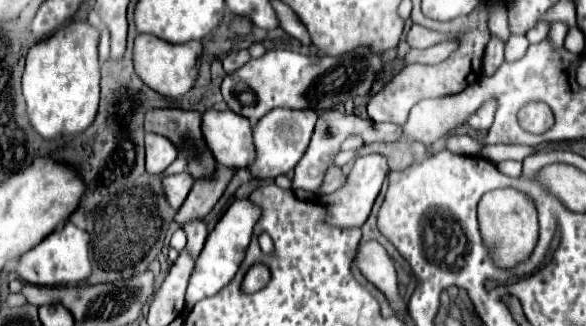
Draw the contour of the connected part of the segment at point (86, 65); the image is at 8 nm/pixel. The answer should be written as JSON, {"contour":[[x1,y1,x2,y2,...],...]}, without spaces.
{"contour":[[71,22,29,50,23,72,23,96,31,128,35,128,41,138,55,140,65,134,75,136,93,124,99,108,97,38,99,30,87,22]]}

